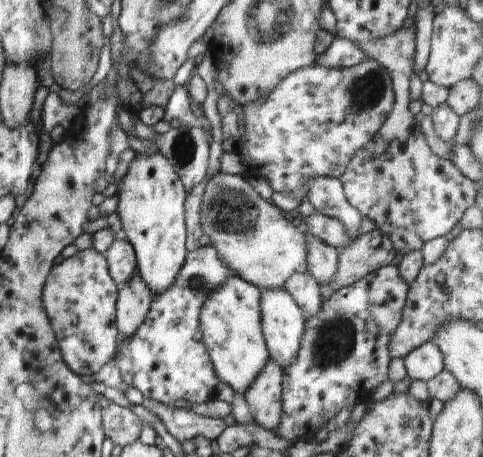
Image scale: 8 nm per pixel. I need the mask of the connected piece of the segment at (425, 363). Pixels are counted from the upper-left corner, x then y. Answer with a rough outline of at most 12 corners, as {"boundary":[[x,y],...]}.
{"boundary":[[433,341],[403,359],[411,380],[428,381],[445,369]]}

